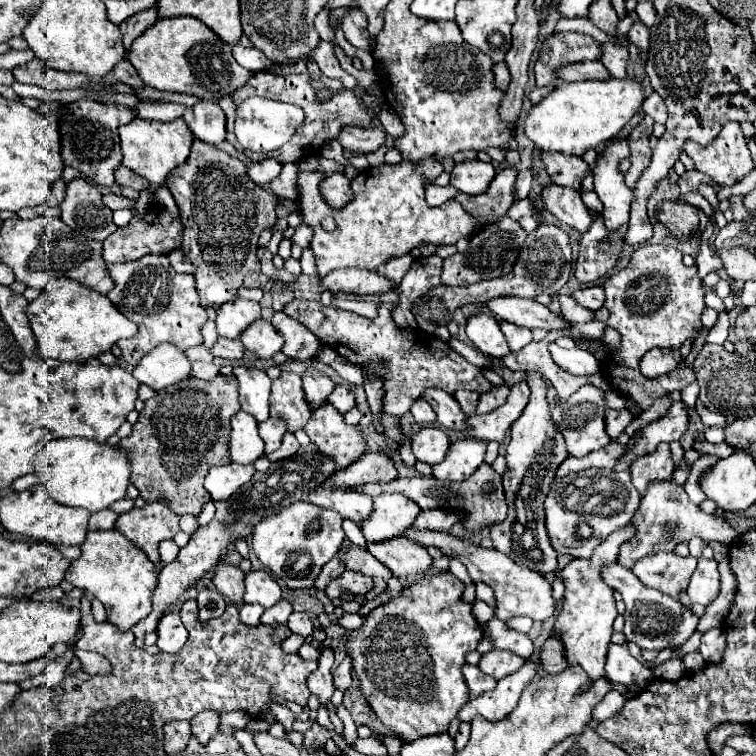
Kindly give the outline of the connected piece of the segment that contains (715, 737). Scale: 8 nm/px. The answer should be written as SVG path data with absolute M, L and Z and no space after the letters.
M722 723L722 725L714 727L714 729L708 733L706 741L708 741L710 751L712 751L714 755L718 755L718 751L722 749L726 737L730 737L730 735L744 735L744 733L754 733L754 731L752 731L750 727L746 727L746 725L738 725L738 723Z

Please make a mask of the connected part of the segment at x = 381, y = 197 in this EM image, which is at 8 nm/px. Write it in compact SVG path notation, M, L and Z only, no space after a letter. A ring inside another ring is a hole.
M426 157L418 163L402 161L398 165L364 169L356 175L354 199L344 209L332 209L324 201L320 183L326 179L326 175L322 171L298 171L298 211L302 215L302 223L314 231L310 247L316 257L318 275L322 277L334 269L346 267L376 271L376 267L386 259L406 255L420 243L450 245L460 237L474 235L478 231L478 225L474 225L474 219L462 209L458 201L450 199L440 207L430 207L426 203L424 191L442 171L444 167L436 157ZM328 215L332 215L336 221L334 231L324 231L320 225Z

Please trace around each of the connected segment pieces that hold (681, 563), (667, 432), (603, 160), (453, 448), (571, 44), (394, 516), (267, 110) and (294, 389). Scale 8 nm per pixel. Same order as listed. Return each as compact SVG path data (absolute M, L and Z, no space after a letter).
M658 551L638 559L632 567L634 575L648 587L654 587L666 595L678 599L678 593L686 589L696 569L696 557L680 557L674 551Z
M674 401L668 415L662 419L656 419L652 423L648 423L646 427L640 429L636 441L630 439L630 451L626 453L626 459L638 459L644 453L654 451L654 447L662 441L672 443L672 441L680 441L680 437L688 431L688 407L684 405L684 401Z
M622 139L612 143L594 167L594 191L604 203L604 223L610 231L628 223L630 203L634 199L634 191L624 185L624 175L618 171L618 161L628 157L628 141Z
M464 439L450 445L446 457L432 465L434 477L444 481L464 481L468 479L484 461L486 443L476 439Z
M568 31L556 33L546 39L542 45L540 57L534 65L536 85L550 85L554 83L554 67L562 63L576 63L576 61L594 61L600 55L600 43L594 41L590 35Z
M382 493L374 499L374 515L362 523L366 541L384 541L398 537L414 523L420 509L402 493Z
M260 97L246 99L236 111L236 137L238 143L250 151L274 151L282 147L296 131L298 123L302 123L302 109L282 101L264 101Z
M286 371L272 383L270 417L282 417L288 423L290 433L304 429L304 425L310 421L312 413L304 397L302 379L298 373Z

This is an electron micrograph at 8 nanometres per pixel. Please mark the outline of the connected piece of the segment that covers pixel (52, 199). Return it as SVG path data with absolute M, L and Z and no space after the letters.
M58 179L58 181L54 183L54 187L52 187L52 193L50 193L46 205L58 207L58 205L64 201L64 195L66 195L66 183L64 183L62 179Z

